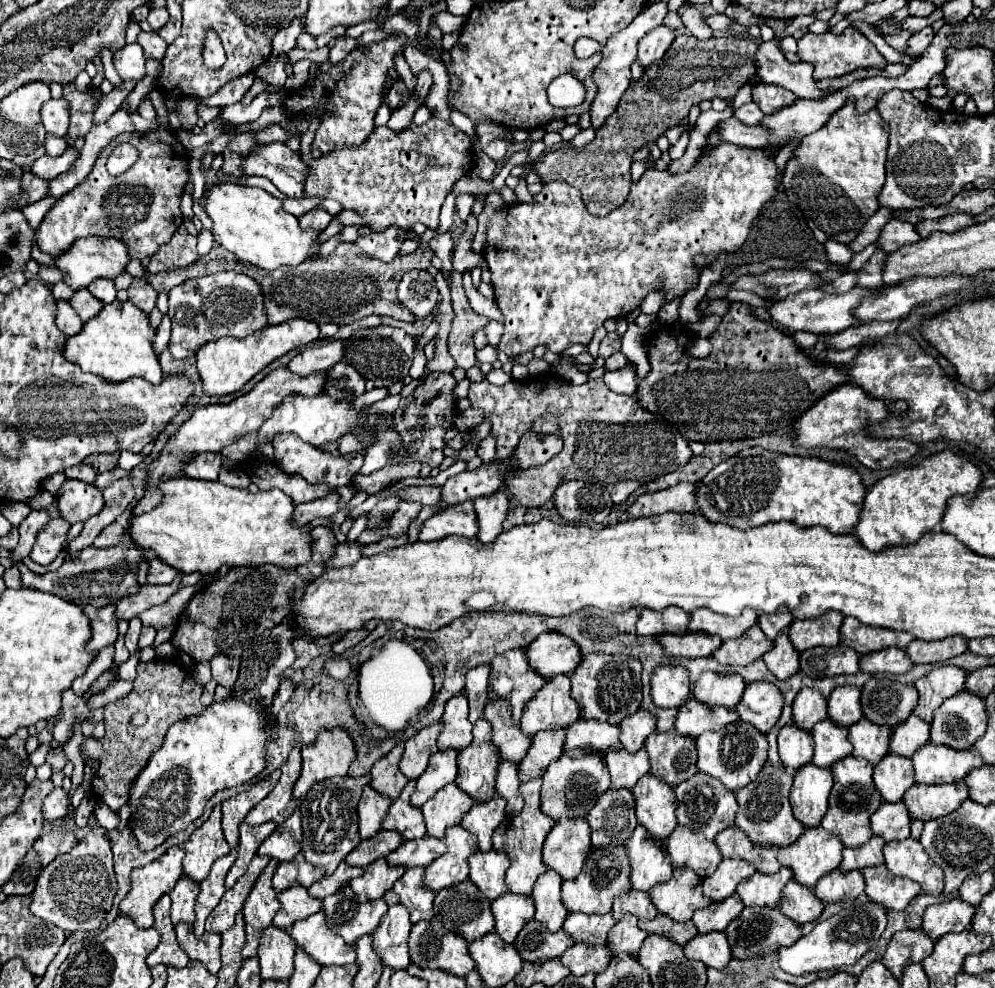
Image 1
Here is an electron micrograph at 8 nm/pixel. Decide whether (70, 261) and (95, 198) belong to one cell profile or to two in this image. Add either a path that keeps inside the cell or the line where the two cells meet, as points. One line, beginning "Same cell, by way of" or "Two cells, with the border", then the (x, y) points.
Two cells, with the border (54, 259), (61, 257), (61, 254), (67, 252), (77, 240), (87, 236), (98, 236), (102, 239), (111, 237), (124, 242), (130, 250), (132, 259)

